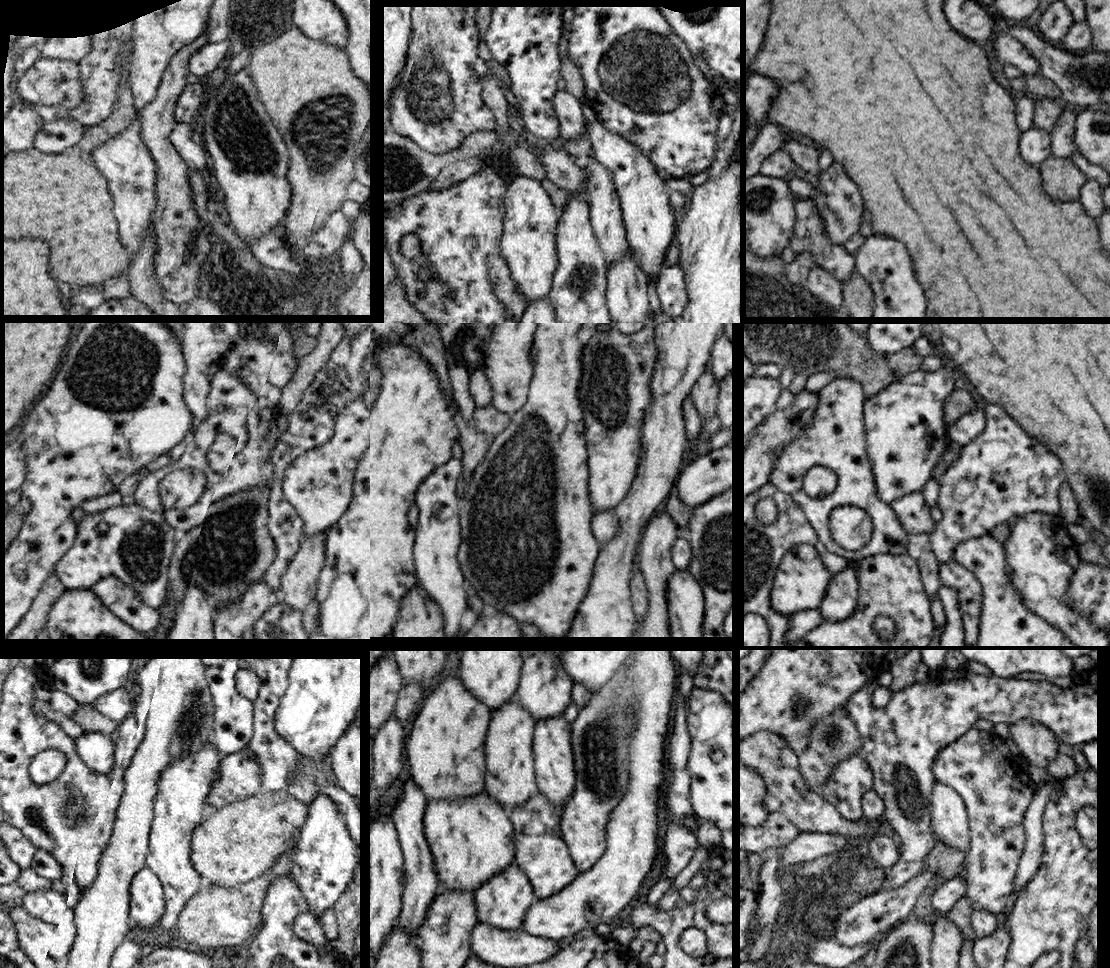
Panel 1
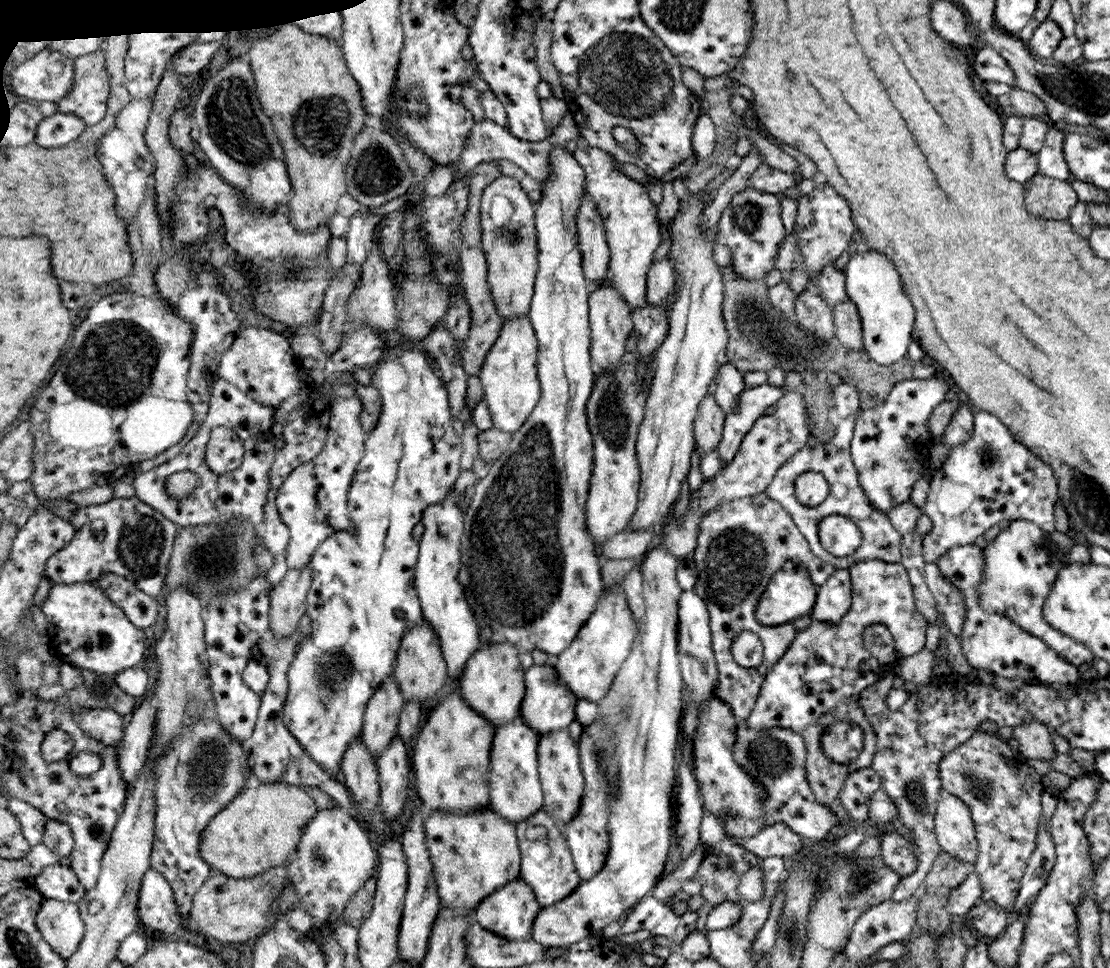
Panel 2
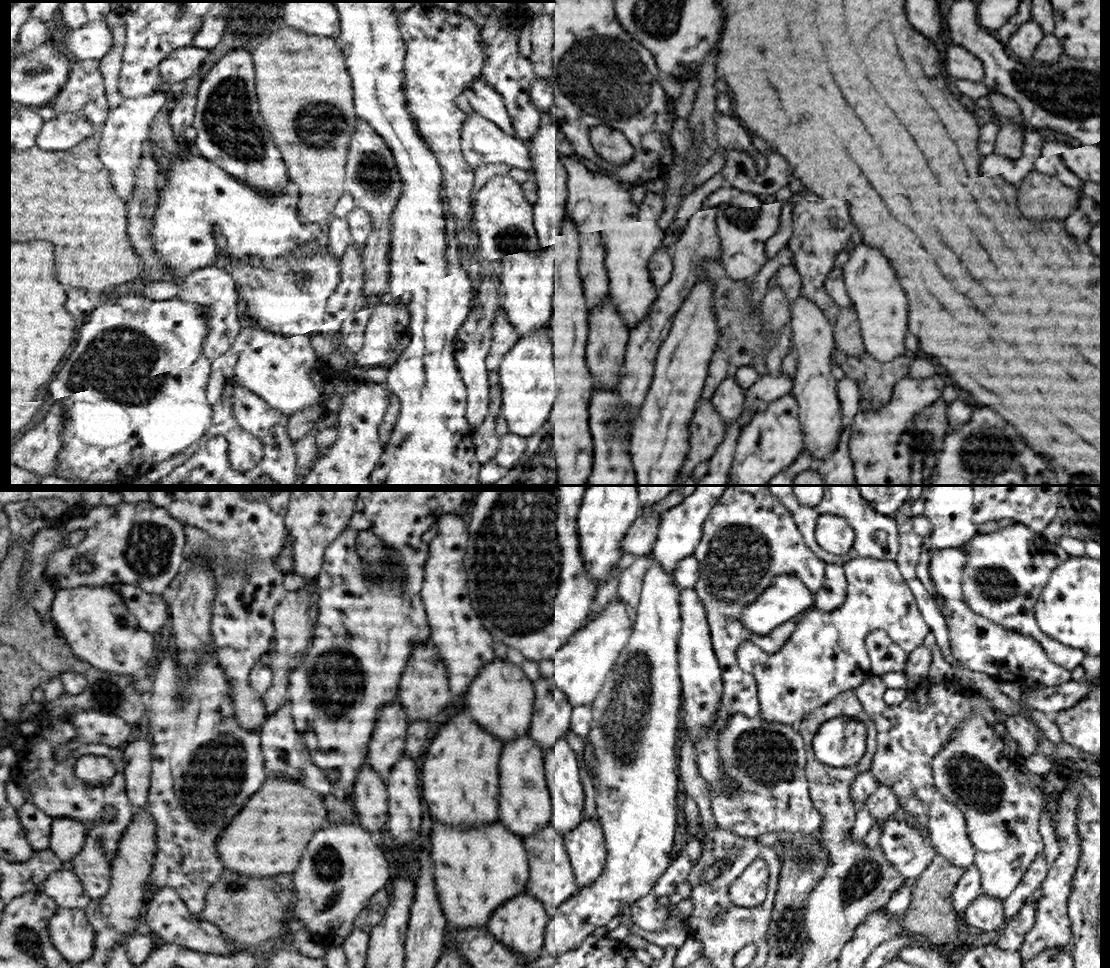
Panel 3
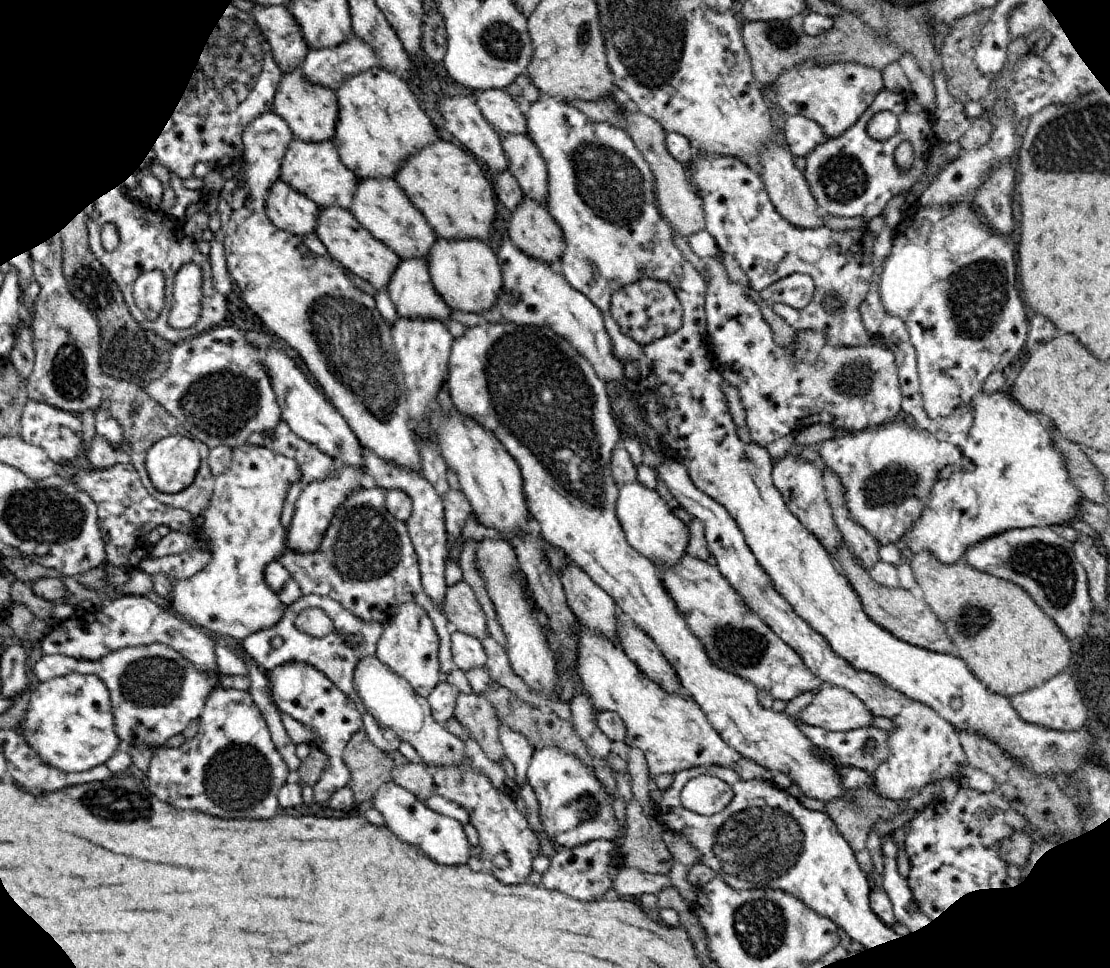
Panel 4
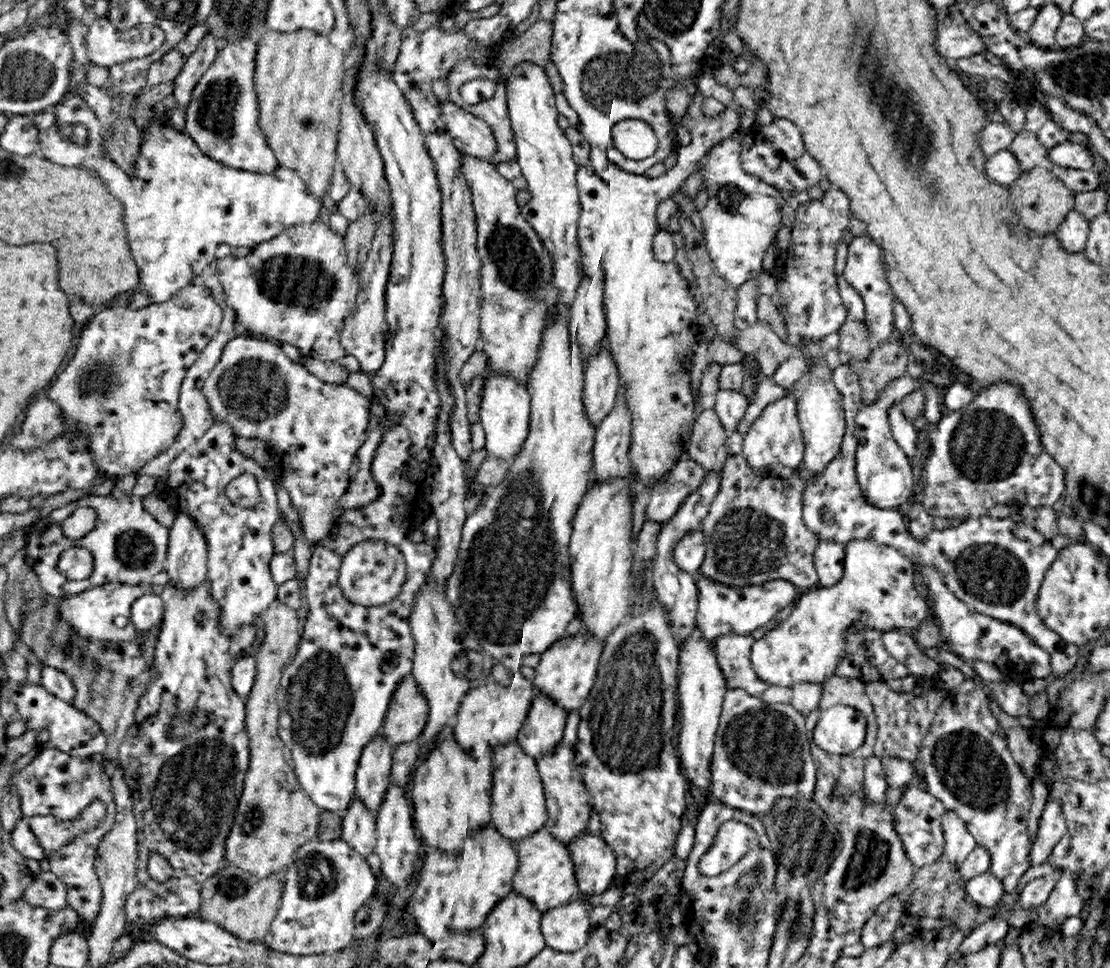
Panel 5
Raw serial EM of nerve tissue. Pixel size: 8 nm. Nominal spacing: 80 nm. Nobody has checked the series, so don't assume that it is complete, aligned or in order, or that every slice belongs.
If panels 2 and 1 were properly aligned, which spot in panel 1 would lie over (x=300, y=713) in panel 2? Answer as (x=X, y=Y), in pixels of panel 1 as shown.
(x=293, y=716)

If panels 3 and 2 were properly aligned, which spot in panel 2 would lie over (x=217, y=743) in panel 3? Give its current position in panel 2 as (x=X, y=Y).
(x=208, y=738)

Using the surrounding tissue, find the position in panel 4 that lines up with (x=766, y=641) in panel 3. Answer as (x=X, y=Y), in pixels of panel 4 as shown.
(x=291, y=495)

